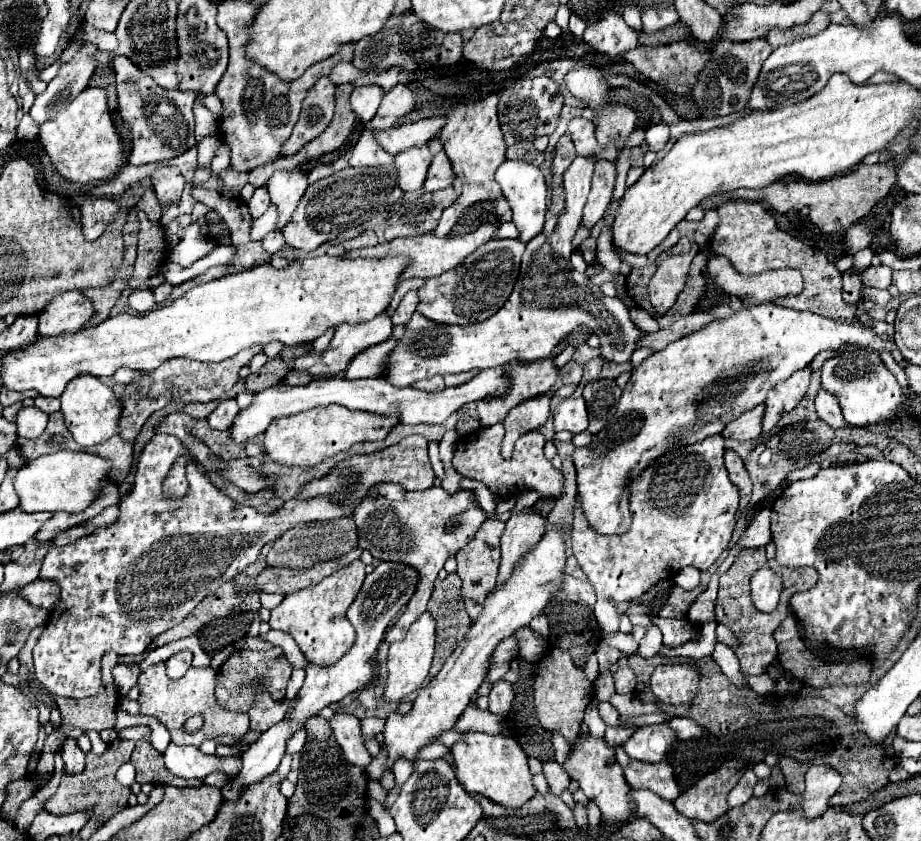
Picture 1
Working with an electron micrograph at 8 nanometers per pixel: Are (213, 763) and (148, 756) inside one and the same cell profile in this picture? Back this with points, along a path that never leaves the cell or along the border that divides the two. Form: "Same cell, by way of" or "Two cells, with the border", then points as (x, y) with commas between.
Two cells, with the border (162, 754), (164, 757), (165, 766), (169, 770), (169, 772), (172, 772), (173, 774), (176, 774), (177, 776), (186, 779), (198, 778), (204, 780)

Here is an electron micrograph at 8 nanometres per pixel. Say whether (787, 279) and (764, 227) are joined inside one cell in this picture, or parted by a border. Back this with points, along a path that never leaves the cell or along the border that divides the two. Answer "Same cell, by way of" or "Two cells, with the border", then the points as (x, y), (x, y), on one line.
Two cells, with the border (742, 274), (757, 275), (761, 274), (761, 272), (785, 268), (792, 268), (801, 272), (804, 280), (804, 288), (801, 294), (780, 297), (776, 301)

